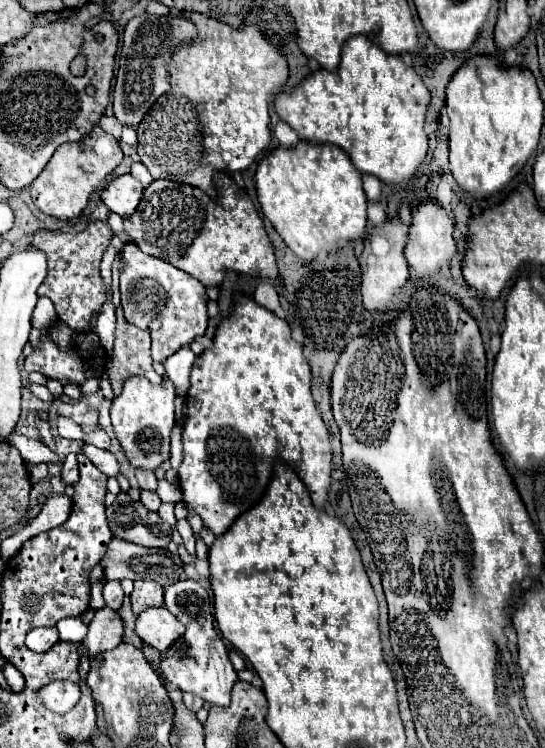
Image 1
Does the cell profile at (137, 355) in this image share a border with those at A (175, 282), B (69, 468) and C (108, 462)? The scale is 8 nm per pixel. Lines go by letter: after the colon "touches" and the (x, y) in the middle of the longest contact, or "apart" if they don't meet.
A: touches (139, 328)
B: apart
C: apart

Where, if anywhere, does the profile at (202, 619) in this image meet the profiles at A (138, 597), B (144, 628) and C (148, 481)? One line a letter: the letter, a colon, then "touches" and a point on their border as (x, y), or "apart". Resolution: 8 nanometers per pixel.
A: touches (163, 596)
B: touches (179, 622)
C: apart

